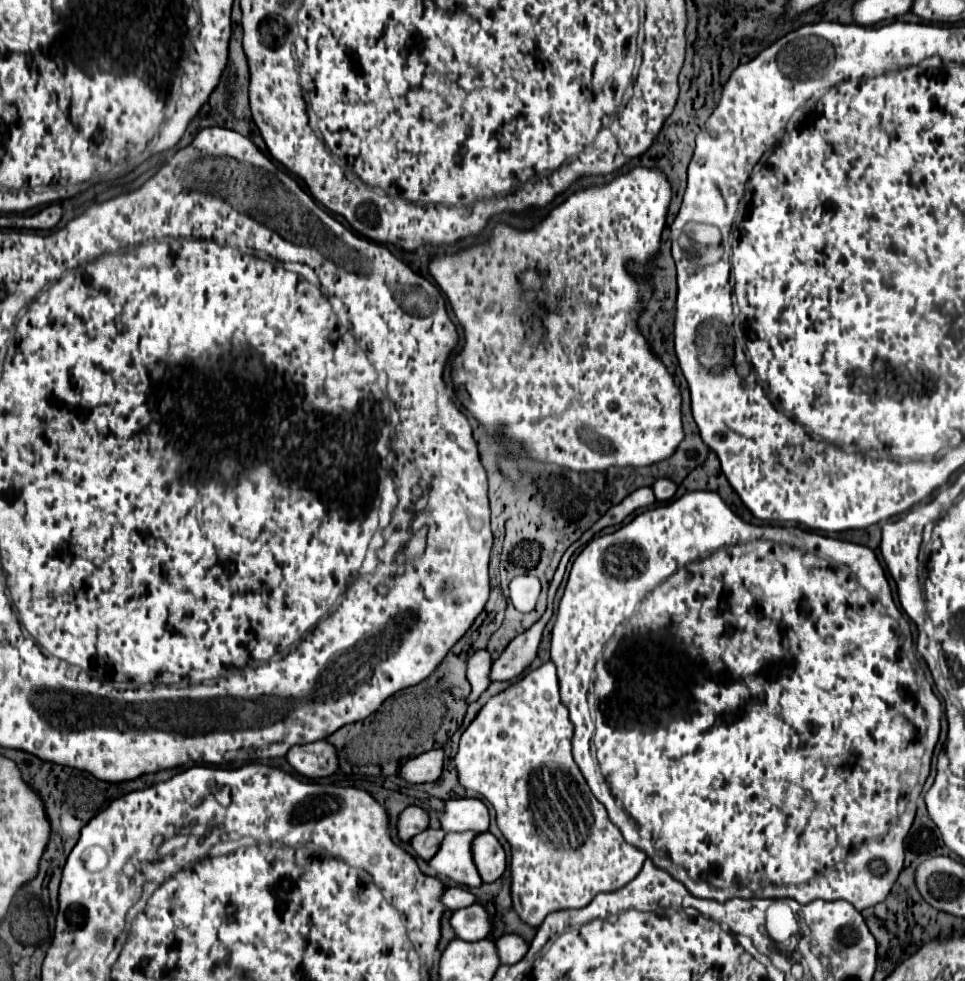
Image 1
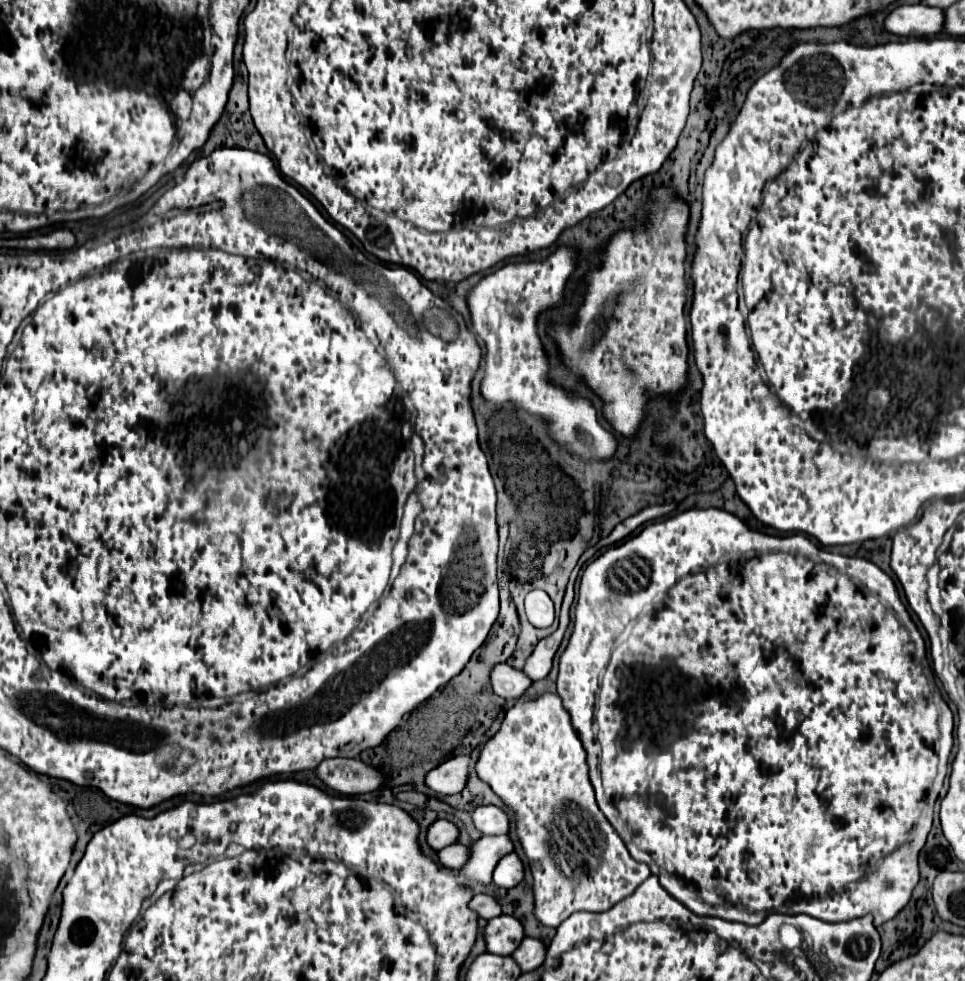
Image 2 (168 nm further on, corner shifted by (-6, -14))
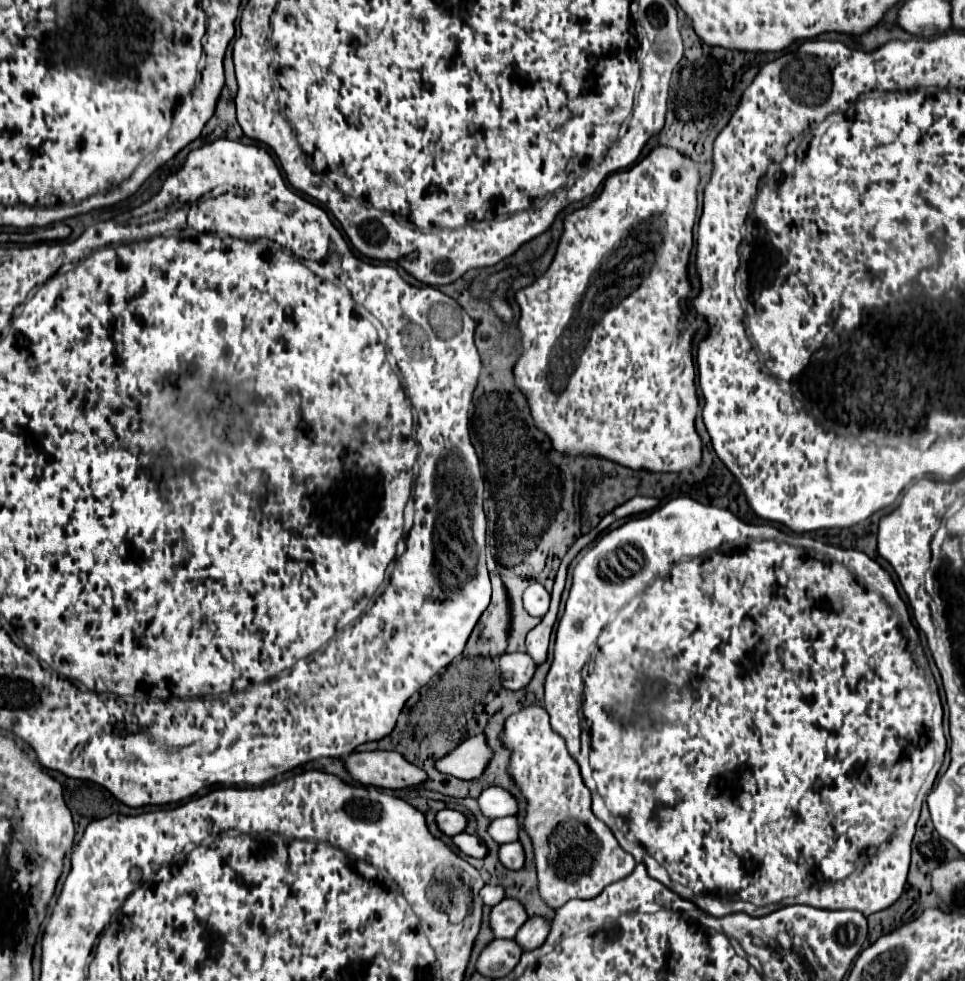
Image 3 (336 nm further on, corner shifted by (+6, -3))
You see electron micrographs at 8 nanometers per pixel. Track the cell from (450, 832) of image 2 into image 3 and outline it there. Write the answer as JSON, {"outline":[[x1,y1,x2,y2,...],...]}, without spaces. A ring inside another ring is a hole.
{"outline":[[442,809,436,813,436,825,444,835,452,837,452,835,458,835,466,829,466,817,460,811]]}

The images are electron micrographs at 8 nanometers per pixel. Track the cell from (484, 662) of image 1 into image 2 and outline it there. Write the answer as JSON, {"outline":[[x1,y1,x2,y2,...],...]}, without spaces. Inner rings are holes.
{"outline":[[496,664,490,678,494,692,506,700,522,698,526,690,532,686,532,680,522,670,516,670,508,664]]}

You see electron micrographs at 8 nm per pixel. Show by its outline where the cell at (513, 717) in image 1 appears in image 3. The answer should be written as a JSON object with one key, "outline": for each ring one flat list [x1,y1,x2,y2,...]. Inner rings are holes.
{"outline":[[528,705,512,713,504,721,504,729,498,735,504,749,510,751,508,775,520,793,526,797,526,815,522,827,534,847,534,863,538,873,538,891,542,901,558,909,570,899,592,899,602,893,602,889,626,875,636,867,636,861,618,845,612,831,592,813,590,809,590,791,582,783,580,767,566,749,566,743,556,735,548,723,548,713,542,705]]}

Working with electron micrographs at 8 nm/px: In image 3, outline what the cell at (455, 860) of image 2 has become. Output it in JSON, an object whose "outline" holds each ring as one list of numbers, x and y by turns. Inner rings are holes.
{"outline":[[458,833,452,837,452,843,470,857,484,857,486,855,486,847,482,843,482,839,478,835,468,835,468,833]]}

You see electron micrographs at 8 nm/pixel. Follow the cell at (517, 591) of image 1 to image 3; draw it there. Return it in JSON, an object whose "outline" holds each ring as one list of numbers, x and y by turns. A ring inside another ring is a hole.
{"outline":[[532,583,526,591,524,591,524,609,534,615,534,617,544,617,544,613,548,611,550,605,550,593,540,585,540,583]]}

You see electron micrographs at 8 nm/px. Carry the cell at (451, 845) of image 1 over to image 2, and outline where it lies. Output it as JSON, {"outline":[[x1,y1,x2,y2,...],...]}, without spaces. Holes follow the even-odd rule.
{"outline":[[482,836,478,842,472,842,470,864,460,872,476,882,488,884,492,880,492,872,498,860,514,850,514,842,510,836]]}

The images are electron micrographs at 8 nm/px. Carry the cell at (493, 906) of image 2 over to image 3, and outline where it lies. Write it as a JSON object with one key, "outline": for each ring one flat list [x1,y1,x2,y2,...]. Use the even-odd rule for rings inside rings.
{"outline":[[484,885,482,889,480,889,480,899,484,901,484,905,496,905,496,903,500,903,502,899,504,899,504,891,502,891,502,887,494,887,494,885]]}

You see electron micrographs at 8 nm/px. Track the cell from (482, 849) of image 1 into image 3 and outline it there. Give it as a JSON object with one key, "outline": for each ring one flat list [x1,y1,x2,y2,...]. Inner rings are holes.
{"outline":[[514,841,514,843,504,843,504,845,498,849,498,859,500,859,500,863,502,863,506,869,518,871,518,869,524,865,522,845,520,845,518,841]]}

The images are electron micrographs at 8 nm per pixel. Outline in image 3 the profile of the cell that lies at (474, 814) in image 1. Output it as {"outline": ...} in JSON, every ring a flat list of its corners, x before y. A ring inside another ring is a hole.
{"outline":[[488,787,486,791,482,791,482,795,478,797,478,805,480,813,488,819,508,817,518,811,516,799,502,787]]}

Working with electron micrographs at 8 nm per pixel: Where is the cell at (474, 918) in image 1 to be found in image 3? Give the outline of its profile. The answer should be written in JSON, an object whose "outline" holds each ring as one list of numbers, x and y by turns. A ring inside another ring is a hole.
{"outline":[[504,899,490,911,490,929,496,939,514,939,514,933,526,923,528,915,516,899]]}

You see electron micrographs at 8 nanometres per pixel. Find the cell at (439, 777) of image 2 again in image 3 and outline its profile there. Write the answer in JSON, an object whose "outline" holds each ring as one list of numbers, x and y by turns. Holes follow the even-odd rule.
{"outline":[[484,735,462,741,450,753,434,761,434,769,444,775,454,775,458,779,478,777,490,757,490,747,484,741]]}

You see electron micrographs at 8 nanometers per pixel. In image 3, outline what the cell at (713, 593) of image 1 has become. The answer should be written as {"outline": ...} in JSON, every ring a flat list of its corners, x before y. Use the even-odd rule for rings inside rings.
{"outline":[[680,495,676,499,672,499,672,501,668,501,666,505,650,511,648,515,634,517,634,519,626,521,624,525,608,531,598,543,594,543,580,557,580,561,574,567,572,589,570,589,570,595,568,595,568,601,566,601,566,611,564,611,564,615,560,619,560,623,558,623,556,645,554,645,554,659,552,659,552,665,550,665,550,671,546,675,544,684,544,709,550,715,552,729,564,737,564,741,566,741,572,757,580,765,583,782,586,783,586,787,591,792,591,808,594,811,594,815,598,819,602,819,610,827,610,831,618,839,620,847,624,851,628,851,636,859,636,863,644,863,648,867,650,877,654,877,660,883,668,885,682,899,688,899,688,901,696,903,702,911,706,911,706,913,710,913,714,917,724,917,724,915,740,913,740,911,748,913,748,903,754,905,754,913,752,915,767,915,772,913,772,911,776,911,776,909,780,909,780,907,794,905,794,903,810,905,810,907,820,907,820,909,856,909,856,911,862,911,864,917,890,907,902,895,902,891,904,891,904,883,907,880,911,860,911,845,916,832,916,824,920,817,921,807,934,786,947,750,947,742,942,726,943,708,938,686,931,674,928,660,920,643,918,630,911,623,910,615,908,615,908,606,901,599,896,585,890,579,890,575,876,561,872,561,868,555,864,555,860,551,838,549,838,547,816,543,816,541,808,541,808,545,810,547,804,547,804,543,802,543,802,547,790,545,790,543,786,543,784,533,778,531,776,527,770,527,770,525,748,525,742,519,738,519,734,513,730,513,728,509,720,509,720,507,714,507,711,504,706,505,688,496],[580,709,584,713,584,721,588,721,588,723,582,723,582,727,580,727],[614,817,622,817,624,819,624,823,628,825,627,834,622,833,622,829,618,829,618,821,614,821]]}

